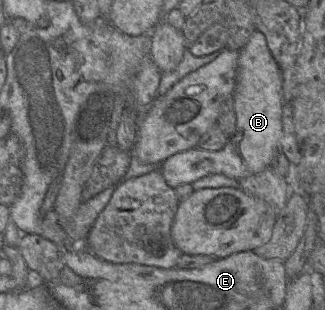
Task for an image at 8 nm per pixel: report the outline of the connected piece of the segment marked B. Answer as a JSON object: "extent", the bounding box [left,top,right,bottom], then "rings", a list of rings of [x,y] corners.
{"extent":[160,30,282,189],"rings":[[[255,30],[239,51],[236,85],[233,93],[236,130],[223,149],[215,152],[190,149],[177,153],[160,165],[160,171],[173,189],[211,175],[224,175],[235,180],[254,175],[270,167],[279,149],[282,133],[282,75],[272,56],[265,35]]]}

